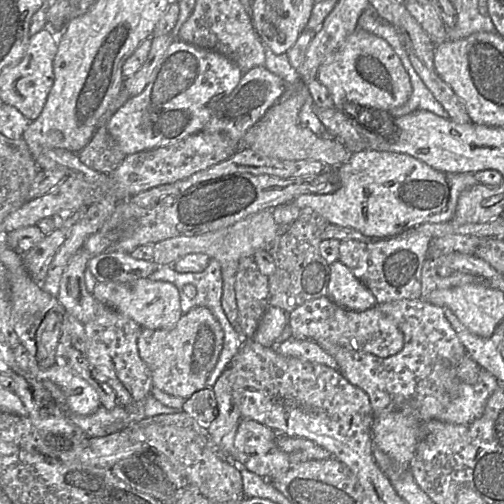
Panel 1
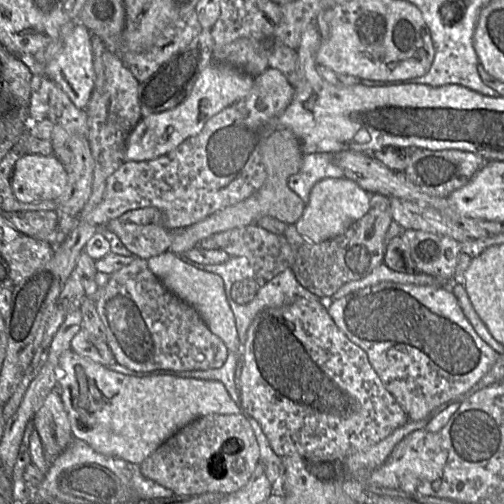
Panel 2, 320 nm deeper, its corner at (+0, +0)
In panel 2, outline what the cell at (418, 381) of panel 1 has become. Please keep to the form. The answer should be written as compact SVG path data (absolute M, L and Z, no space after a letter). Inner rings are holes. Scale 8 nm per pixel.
M385 281L349 293L328 305L335 324L366 352L383 386L403 408L408 420L422 420L440 405L463 396L488 373L499 357L476 333L453 292L445 287Z

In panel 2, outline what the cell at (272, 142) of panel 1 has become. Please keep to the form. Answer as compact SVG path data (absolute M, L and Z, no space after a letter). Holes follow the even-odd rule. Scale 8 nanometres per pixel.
M278 128L265 140L262 147L262 162L267 173L262 187L235 205L221 209L191 226L172 231L173 239L170 251L176 254L186 254L189 249L197 246L203 239L234 228L257 224L257 221L264 216L274 217L285 224L295 224L302 217L306 205L288 186L288 180L300 170L303 156L299 140L292 131Z

